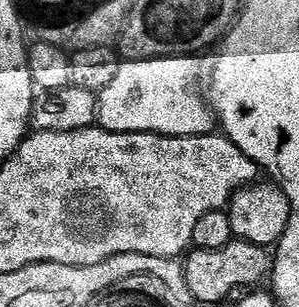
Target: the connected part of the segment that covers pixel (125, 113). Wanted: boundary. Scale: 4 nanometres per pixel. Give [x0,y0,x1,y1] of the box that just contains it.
[96,55,217,139]

